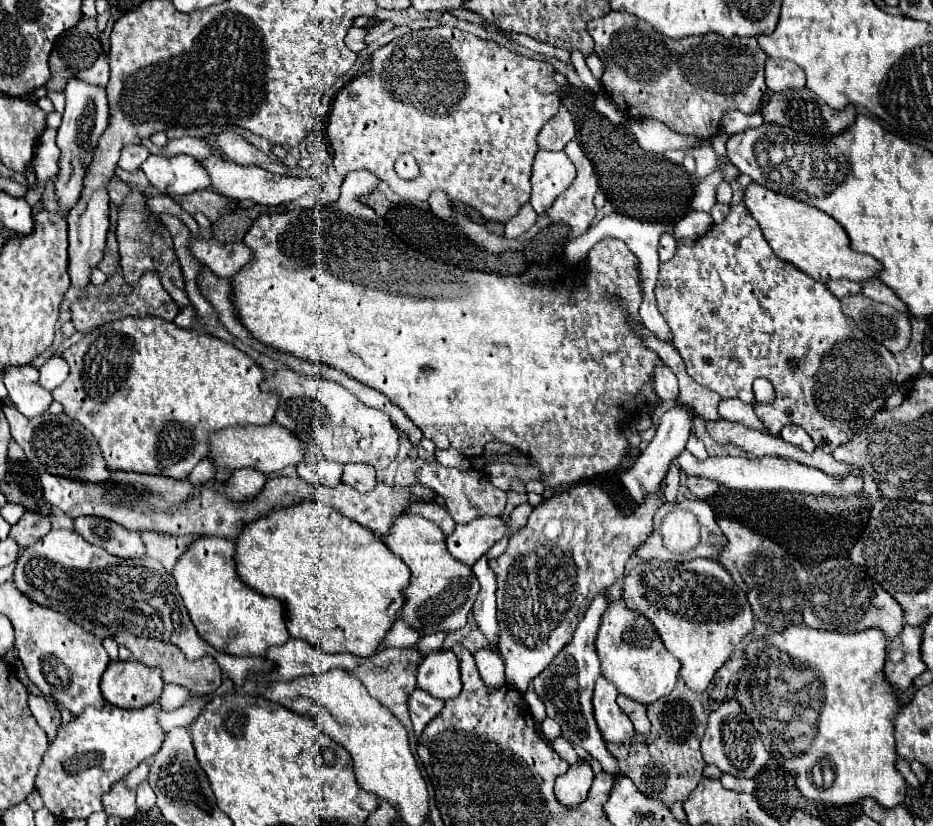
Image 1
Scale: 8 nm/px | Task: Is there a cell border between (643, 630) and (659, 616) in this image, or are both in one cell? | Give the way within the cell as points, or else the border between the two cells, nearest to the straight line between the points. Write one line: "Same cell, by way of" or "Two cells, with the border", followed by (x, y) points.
Two cells, with the border (621, 599), (630, 610), (640, 612), (640, 614), (648, 618), (656, 632), (660, 635), (660, 640), (664, 643), (666, 650), (680, 661), (680, 680)

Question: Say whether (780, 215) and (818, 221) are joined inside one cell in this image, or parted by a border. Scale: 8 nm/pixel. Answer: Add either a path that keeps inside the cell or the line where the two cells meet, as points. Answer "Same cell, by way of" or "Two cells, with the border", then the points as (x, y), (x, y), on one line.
Same cell, by way of (799, 219)

